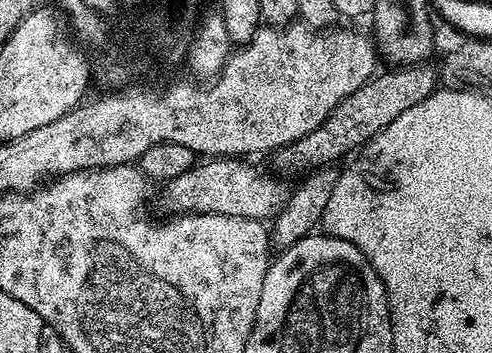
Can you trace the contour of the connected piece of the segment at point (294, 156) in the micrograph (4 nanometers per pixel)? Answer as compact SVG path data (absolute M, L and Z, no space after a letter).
M422 62L415 63L413 67L396 67L388 69L392 71L385 75L380 73L366 80L332 110L330 117L326 117L326 121L318 125L318 129L275 152L277 165L284 171L307 173L317 167L335 164L335 159L340 159L343 155L351 156L357 149L363 148L365 143L369 143L378 132L386 129L386 125L394 121L394 117L406 113L406 109L414 109L418 101L431 99L432 92L438 87L438 71L435 66L428 66L432 65Z

